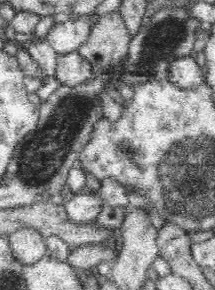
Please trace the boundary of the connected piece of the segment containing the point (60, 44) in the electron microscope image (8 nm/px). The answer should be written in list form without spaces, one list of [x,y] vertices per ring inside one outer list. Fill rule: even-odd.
[[[70,17],[65,22],[54,23],[48,30],[45,40],[55,49],[57,54],[69,54],[87,42],[91,29],[90,22]]]

